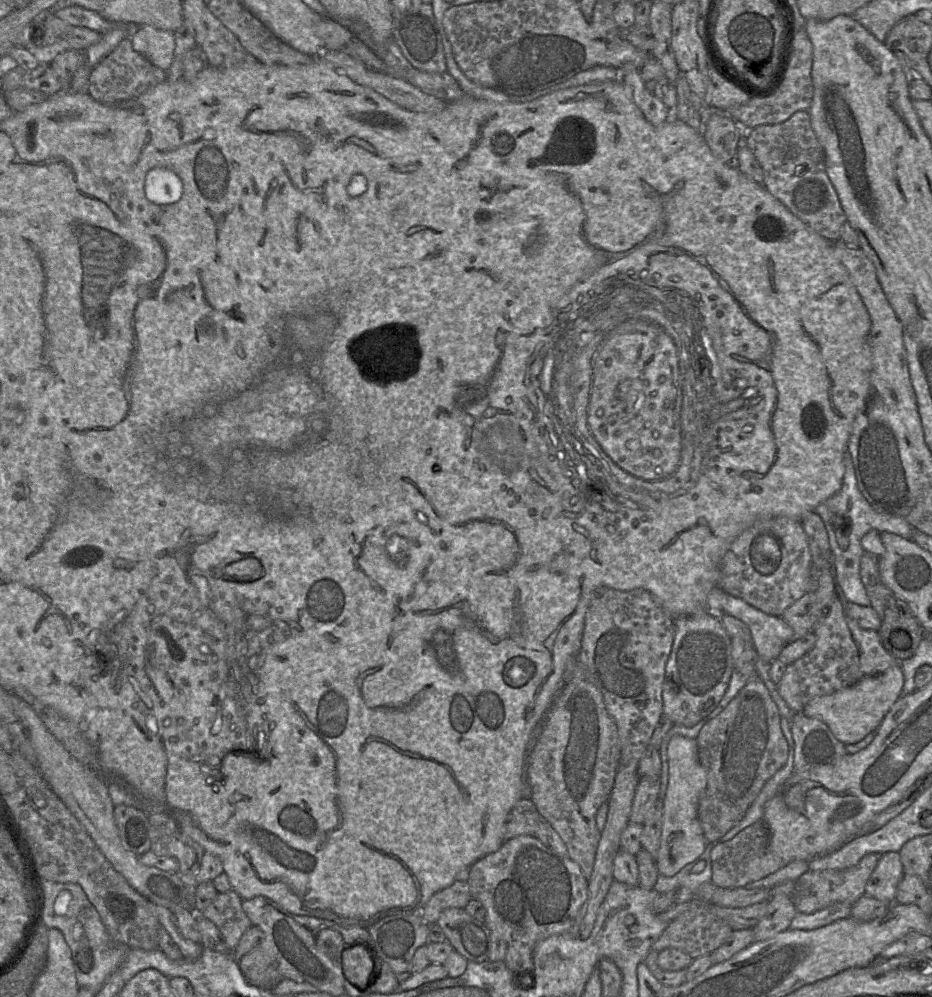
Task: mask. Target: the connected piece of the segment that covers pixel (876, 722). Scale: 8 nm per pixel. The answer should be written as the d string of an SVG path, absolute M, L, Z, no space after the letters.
M896 664L880 674L863 677L833 694L811 699L801 713L822 720L835 738L845 745L855 744L870 732L876 732L885 715L901 697L903 685L903 671L900 664Z

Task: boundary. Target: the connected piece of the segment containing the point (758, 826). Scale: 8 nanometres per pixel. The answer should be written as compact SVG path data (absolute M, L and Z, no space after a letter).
M759 821L740 831L732 839L715 845L710 853L711 881L721 888L746 888L747 884L761 880L788 863L769 849L769 829Z

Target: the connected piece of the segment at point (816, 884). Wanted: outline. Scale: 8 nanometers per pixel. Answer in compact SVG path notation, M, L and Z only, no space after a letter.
M867 854L854 867L844 870L807 871L793 884L793 903L798 913L812 914L834 903L853 905L865 895L865 886L881 854Z

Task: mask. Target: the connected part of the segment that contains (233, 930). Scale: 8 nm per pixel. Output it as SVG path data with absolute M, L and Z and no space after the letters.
M234 891L218 893L201 917L213 922L219 929L228 951L233 952L244 932L252 926L242 908L243 899Z

